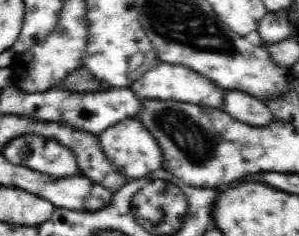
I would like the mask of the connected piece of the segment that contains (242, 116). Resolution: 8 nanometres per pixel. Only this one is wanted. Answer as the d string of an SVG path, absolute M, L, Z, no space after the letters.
M227 90L223 110L249 126L271 126L276 120L261 98L239 90Z

